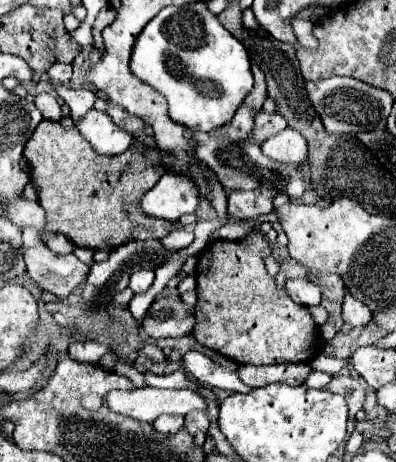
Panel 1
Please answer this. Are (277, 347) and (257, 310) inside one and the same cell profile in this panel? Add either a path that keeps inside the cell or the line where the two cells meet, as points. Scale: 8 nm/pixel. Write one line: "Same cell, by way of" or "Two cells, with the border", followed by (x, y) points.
Same cell, by way of (275, 325)

